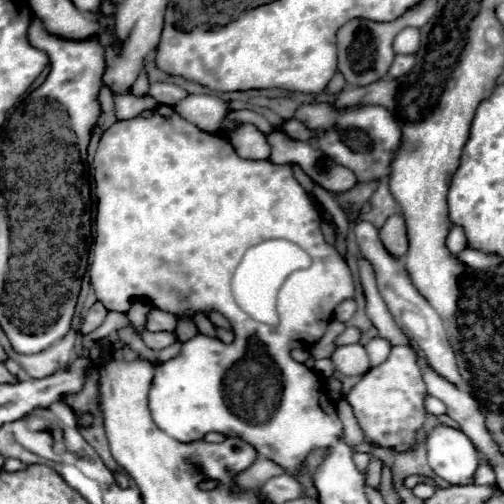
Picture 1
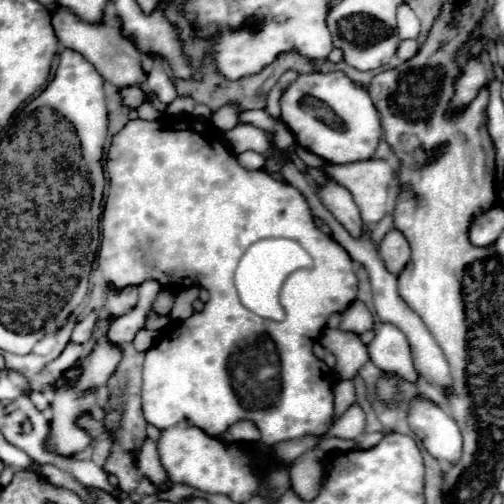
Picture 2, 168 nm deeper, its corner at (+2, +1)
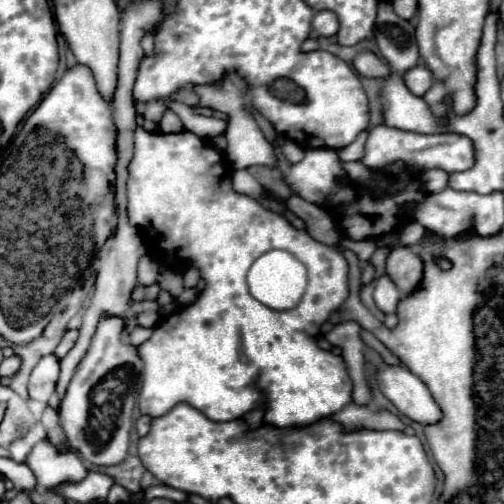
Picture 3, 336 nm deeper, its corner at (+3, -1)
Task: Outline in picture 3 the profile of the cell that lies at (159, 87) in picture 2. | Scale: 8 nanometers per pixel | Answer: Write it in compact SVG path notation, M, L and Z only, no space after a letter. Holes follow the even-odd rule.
M165 110L163 118L159 122L159 128L161 128L161 132L179 132L179 130L183 130L183 124L175 112Z

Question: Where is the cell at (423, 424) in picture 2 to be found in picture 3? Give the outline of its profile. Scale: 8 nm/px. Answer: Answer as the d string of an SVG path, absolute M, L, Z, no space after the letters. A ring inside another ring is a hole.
M385 366L377 370L381 392L409 420L421 426L433 426L443 418L439 404L431 398L427 386L403 366Z

